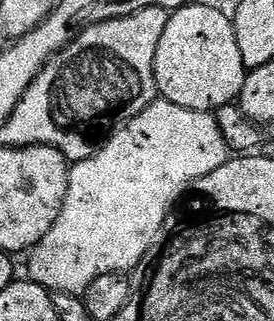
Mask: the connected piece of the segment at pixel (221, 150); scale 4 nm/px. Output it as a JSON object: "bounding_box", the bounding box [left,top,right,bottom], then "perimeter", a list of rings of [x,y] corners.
{"bounding_box":[26,100,232,295],"perimeter":[[[154,100],[151,105],[144,107],[144,111],[140,111],[140,115],[136,115],[131,121],[115,129],[106,138],[102,148],[97,149],[88,159],[76,161],[70,165],[68,191],[64,195],[60,215],[56,215],[56,223],[52,223],[52,231],[48,231],[48,235],[44,235],[44,239],[40,239],[40,243],[36,243],[34,248],[29,250],[28,258],[30,257],[30,262],[26,265],[27,271],[30,272],[27,273],[29,280],[36,282],[40,287],[49,289],[51,294],[77,293],[82,295],[85,294],[87,287],[94,283],[100,275],[108,275],[109,273],[129,274],[142,262],[142,257],[148,251],[148,247],[152,247],[164,219],[170,214],[170,210],[178,204],[178,200],[189,189],[190,184],[196,179],[212,175],[212,171],[216,171],[216,167],[224,167],[224,163],[229,161],[231,156],[232,150],[228,147],[224,137],[220,135],[214,113],[201,113],[200,111],[192,111],[188,107],[176,107],[176,103],[171,101]]]}

